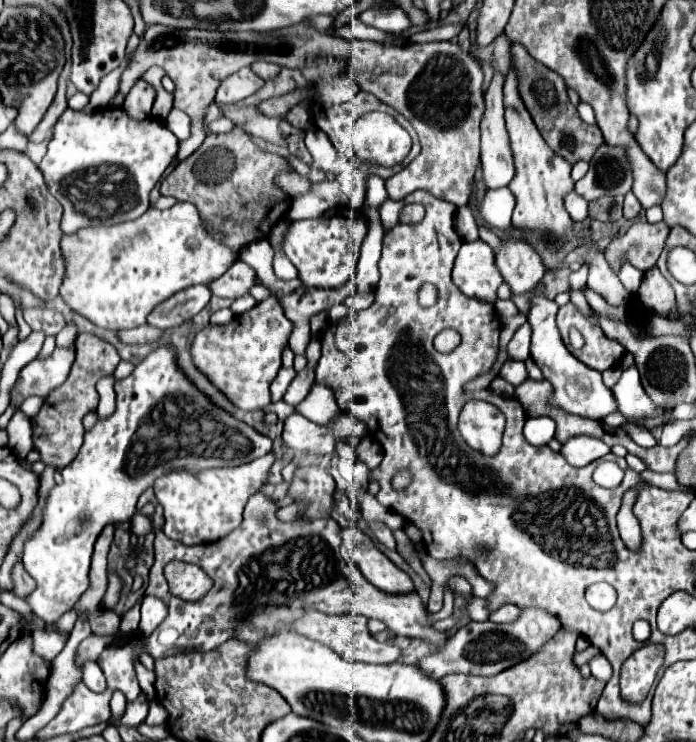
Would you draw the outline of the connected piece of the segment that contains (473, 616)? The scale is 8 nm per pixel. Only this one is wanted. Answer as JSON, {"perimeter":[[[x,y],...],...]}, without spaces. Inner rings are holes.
{"perimeter":[[[470,599],[466,605],[466,613],[470,617],[470,621],[486,621],[490,617],[490,609],[488,609],[488,601],[486,599]]]}

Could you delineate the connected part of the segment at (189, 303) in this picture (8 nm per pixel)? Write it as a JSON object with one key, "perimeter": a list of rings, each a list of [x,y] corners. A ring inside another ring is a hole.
{"perimeter":[[[194,285],[184,291],[178,291],[176,295],[168,297],[152,309],[152,313],[148,315],[148,323],[158,329],[178,327],[184,321],[192,319],[196,313],[200,313],[208,305],[210,295],[212,293],[208,285]]]}

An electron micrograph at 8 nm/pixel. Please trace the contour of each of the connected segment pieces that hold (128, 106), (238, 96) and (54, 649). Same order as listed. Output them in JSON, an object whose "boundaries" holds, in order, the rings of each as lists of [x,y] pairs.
{"boundaries":[[[[138,79],[130,89],[130,93],[126,95],[126,101],[122,107],[132,119],[146,119],[150,115],[154,99],[156,99],[156,89],[144,79]]],[[[244,67],[232,75],[228,75],[216,93],[216,101],[218,103],[238,103],[242,99],[246,99],[248,95],[256,93],[260,87],[264,86],[265,81],[254,75],[254,71],[250,67]]],[[[36,631],[34,633],[34,651],[52,661],[62,649],[64,649],[66,639],[62,639],[58,633],[48,633],[48,631]]]]}

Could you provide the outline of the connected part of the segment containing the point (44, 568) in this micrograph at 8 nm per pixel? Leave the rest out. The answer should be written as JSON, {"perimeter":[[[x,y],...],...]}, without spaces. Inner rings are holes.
{"perimeter":[[[160,345],[154,349],[136,369],[126,377],[116,381],[116,409],[110,417],[98,419],[92,429],[84,433],[84,443],[76,459],[62,469],[62,483],[56,485],[46,501],[44,523],[40,531],[24,547],[24,569],[36,579],[36,589],[26,597],[34,615],[52,623],[70,611],[82,593],[88,589],[88,569],[92,559],[92,547],[110,523],[128,521],[136,513],[138,497],[154,485],[154,481],[170,471],[200,471],[210,467],[234,467],[250,463],[272,449],[272,439],[258,433],[244,421],[238,421],[218,405],[214,405],[178,367],[176,349]]]}

